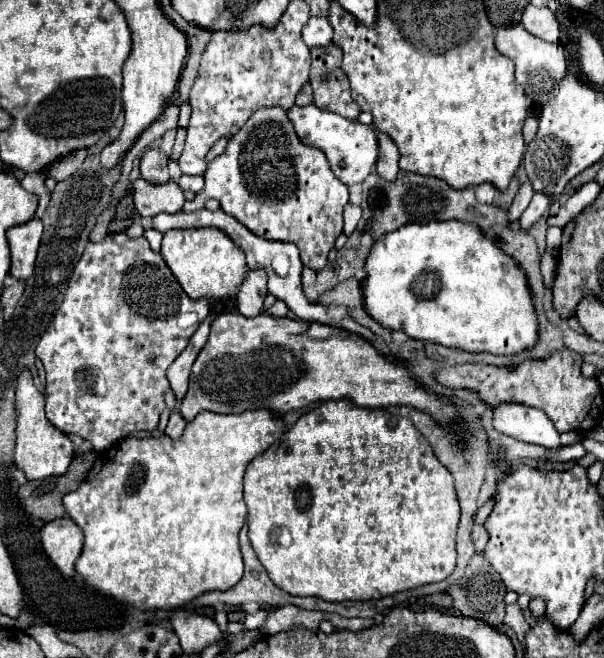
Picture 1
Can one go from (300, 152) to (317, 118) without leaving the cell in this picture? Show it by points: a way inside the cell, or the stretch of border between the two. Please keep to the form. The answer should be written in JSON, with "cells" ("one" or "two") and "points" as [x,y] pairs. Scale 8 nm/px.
{"cells":"two","points":[[289,110],[288,117],[294,124],[296,135],[304,143],[321,149],[326,154],[330,167],[336,174],[336,177],[349,188]]}

